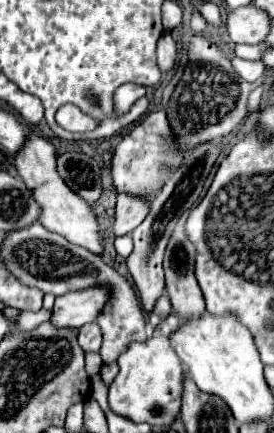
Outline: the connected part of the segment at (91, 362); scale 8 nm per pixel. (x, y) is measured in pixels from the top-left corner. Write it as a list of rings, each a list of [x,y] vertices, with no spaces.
[[[90,352],[92,355],[85,356],[85,369],[88,374],[95,375],[99,372],[102,359],[98,353]]]

